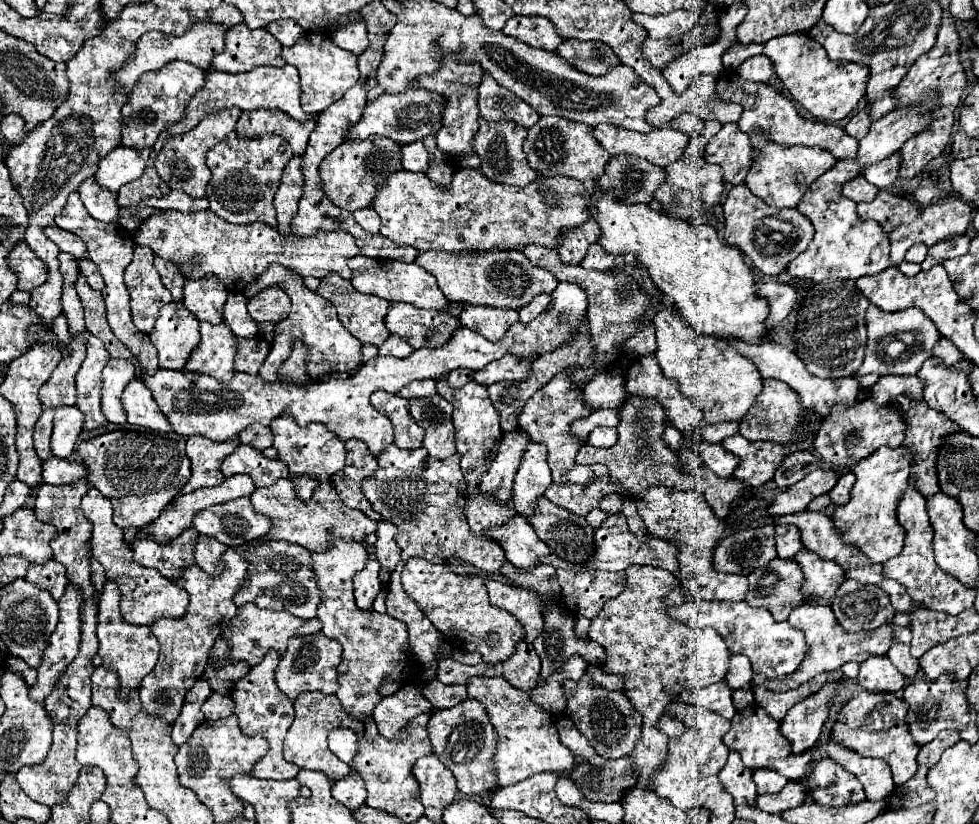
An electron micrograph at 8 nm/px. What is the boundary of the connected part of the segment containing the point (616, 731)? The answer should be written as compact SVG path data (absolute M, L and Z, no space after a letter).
M584 675L580 681L562 683L566 697L566 717L576 725L578 731L588 739L588 743L606 759L626 757L642 735L642 715L632 707L630 699L618 691L604 691L598 685L590 683L590 677Z

